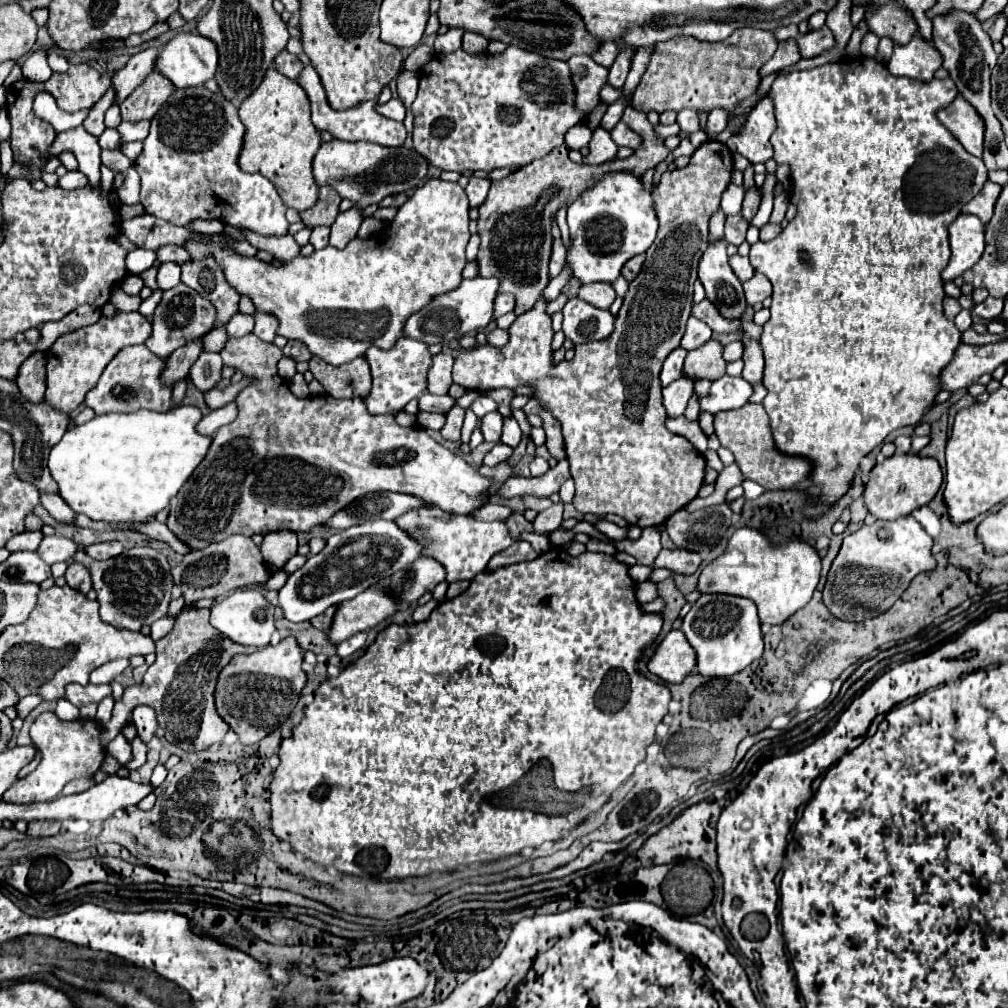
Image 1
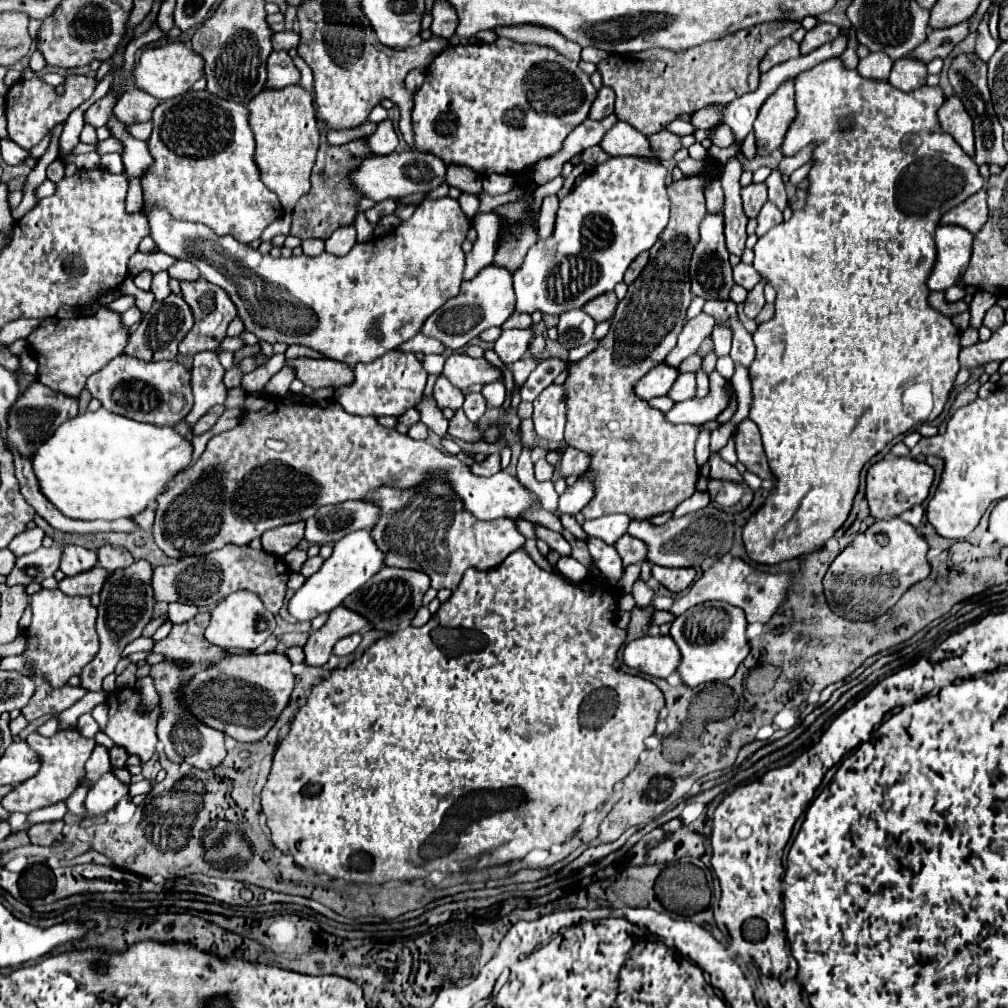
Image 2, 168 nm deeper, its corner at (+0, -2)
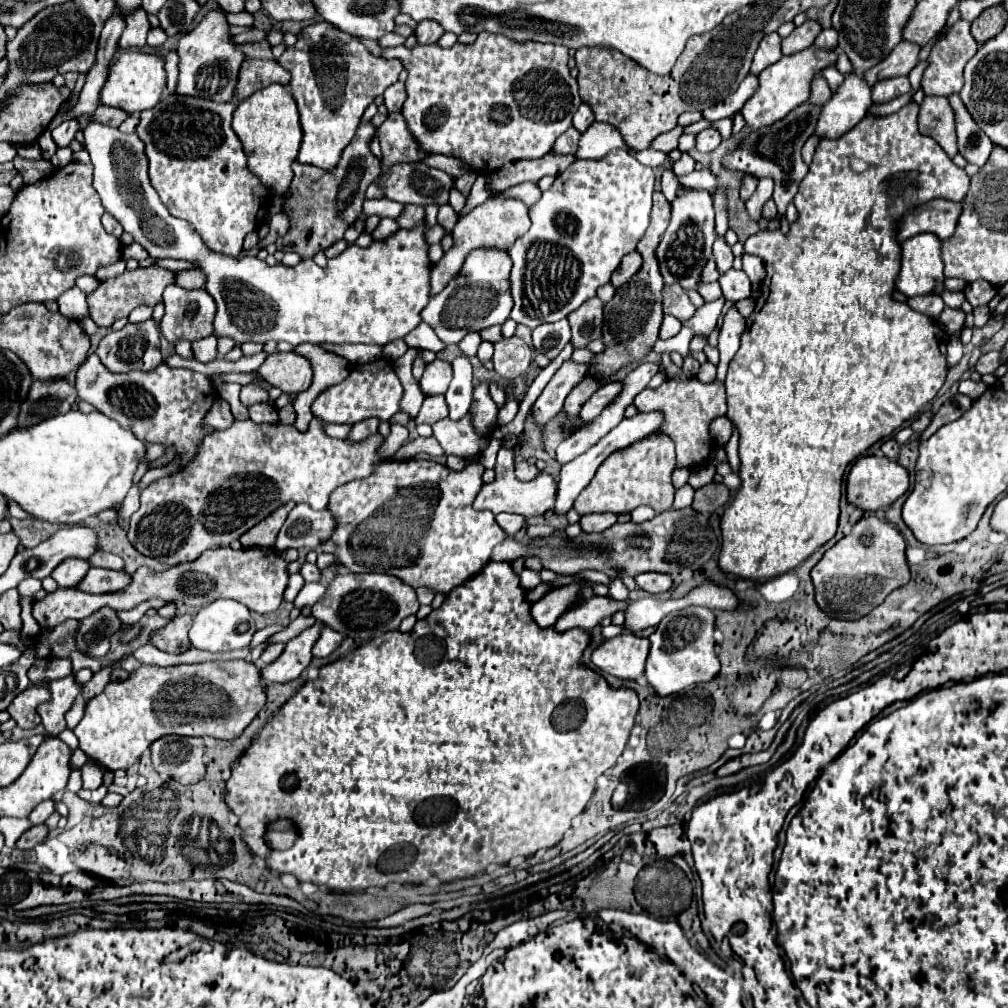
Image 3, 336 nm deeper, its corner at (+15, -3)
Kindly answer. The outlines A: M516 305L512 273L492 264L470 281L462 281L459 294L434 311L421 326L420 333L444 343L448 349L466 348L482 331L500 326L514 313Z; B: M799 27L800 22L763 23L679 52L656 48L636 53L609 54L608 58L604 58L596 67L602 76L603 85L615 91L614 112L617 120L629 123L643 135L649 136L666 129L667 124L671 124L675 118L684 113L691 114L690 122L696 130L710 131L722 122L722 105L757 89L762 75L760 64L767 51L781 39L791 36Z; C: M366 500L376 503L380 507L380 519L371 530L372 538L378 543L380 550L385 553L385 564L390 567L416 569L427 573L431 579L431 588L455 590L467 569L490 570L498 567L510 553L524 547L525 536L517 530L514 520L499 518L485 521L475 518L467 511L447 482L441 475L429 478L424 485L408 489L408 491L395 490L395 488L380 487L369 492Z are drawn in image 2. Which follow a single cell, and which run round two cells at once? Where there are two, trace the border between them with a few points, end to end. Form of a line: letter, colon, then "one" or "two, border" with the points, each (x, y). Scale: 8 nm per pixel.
A: one
B: two, border (721, 106), (719, 104), (707, 105), (695, 110), (691, 114)
C: one

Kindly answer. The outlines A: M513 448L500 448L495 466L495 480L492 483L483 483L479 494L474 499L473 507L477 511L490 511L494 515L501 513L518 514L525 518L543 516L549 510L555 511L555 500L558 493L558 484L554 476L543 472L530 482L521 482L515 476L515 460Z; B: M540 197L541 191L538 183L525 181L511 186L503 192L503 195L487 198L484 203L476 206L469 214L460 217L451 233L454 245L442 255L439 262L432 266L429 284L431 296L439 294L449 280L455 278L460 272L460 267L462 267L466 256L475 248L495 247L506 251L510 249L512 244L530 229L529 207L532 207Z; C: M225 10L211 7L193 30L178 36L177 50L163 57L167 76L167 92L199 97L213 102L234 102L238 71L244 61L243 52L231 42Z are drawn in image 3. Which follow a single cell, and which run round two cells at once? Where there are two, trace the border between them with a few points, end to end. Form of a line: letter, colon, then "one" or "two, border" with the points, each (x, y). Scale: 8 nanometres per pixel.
A: one
B: two, border (503, 195), (507, 194), (512, 197), (518, 197), (528, 207)
C: two, border (176, 50), (178, 73), (174, 91)

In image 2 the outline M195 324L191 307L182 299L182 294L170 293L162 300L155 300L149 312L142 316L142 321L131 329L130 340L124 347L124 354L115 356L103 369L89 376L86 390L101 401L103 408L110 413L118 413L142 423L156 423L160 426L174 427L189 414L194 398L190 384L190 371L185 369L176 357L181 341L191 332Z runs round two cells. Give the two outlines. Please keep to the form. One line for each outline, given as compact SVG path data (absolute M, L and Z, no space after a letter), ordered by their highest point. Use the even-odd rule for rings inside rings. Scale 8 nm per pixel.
M170 293L162 300L155 300L149 312L142 316L142 321L131 329L130 340L124 347L124 354L132 355L142 361L176 360L178 348L187 333L195 324L191 307L182 299L182 294Z
M118 355L103 369L89 376L86 390L110 413L142 423L174 427L189 414L194 398L190 371L178 360L142 361L132 355Z

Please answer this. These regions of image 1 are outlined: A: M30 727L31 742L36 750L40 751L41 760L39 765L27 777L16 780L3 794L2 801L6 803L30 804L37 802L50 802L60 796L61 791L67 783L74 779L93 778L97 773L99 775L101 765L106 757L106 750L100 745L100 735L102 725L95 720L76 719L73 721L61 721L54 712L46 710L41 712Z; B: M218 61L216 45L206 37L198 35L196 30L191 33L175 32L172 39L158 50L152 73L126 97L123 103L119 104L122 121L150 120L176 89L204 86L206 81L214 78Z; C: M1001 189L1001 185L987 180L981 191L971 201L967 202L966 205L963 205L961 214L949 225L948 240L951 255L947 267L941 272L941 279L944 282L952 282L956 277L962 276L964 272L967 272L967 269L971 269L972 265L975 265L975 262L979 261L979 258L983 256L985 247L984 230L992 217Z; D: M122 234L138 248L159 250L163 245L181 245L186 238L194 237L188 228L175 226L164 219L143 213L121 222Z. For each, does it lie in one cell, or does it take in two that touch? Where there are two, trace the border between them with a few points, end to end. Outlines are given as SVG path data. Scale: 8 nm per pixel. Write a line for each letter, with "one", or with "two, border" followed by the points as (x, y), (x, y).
A: one
B: two, border (154, 70), (164, 76), (176, 88)
C: two, border (961, 214), (974, 214), (985, 226)
D: one

